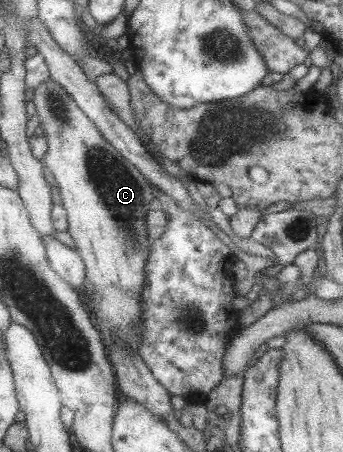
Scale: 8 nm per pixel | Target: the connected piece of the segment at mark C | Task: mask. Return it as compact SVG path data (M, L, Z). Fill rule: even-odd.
M49 78L47 82L43 82L39 88L34 91L34 98L32 102L35 104L36 112L38 118L40 119L40 126L44 129L44 137L48 142L48 149L46 154L43 156L43 162L52 173L54 178L58 183L58 186L61 189L61 196L63 197L63 205L68 210L68 221L69 228L68 232L71 234L76 249L82 254L86 264L86 273L89 284L91 284L94 289L97 291L97 294L87 294L88 301L91 303L91 306L95 308L95 314L99 315L100 323L106 329L107 334L115 337L120 343L123 343L128 349L135 349L138 351L138 346L142 341L142 332L140 328L142 327L143 320L140 320L141 307L140 307L140 296L141 291L145 289L145 278L147 278L146 266L149 256L151 256L152 251L152 242L153 240L148 236L146 222L148 217L148 212L153 209L157 209L160 206L158 198L156 198L159 189L153 185L150 180L142 173L137 165L134 165L130 160L124 157L124 154L119 152L101 132L100 128L97 128L94 120L89 118L89 115L77 104L76 98L59 82L55 82L53 78Z

